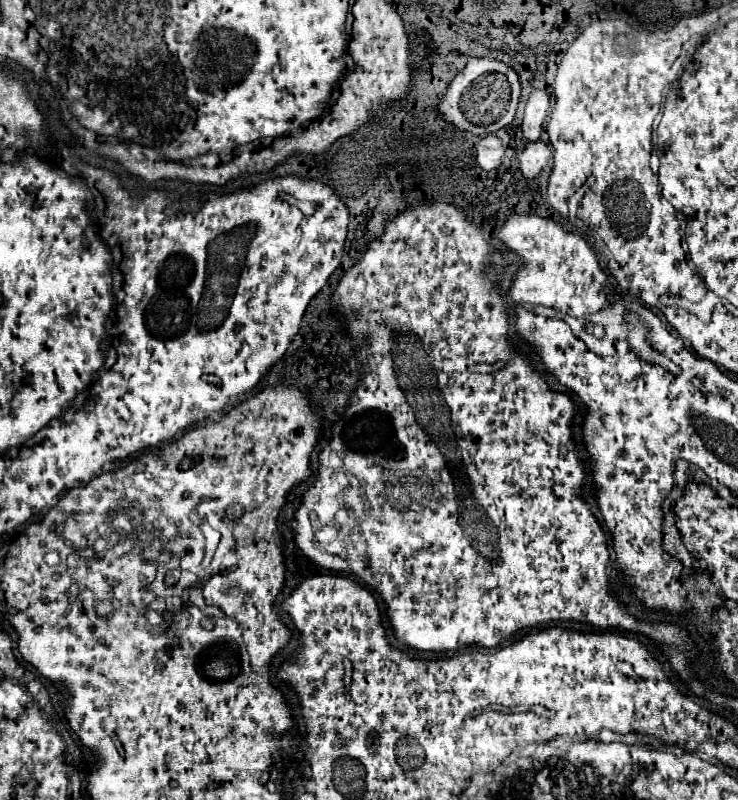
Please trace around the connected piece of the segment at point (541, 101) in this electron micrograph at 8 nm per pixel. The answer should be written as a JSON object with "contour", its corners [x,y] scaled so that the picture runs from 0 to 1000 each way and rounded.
{"contour":[[[726,111],[721,114],[715,129],[713,129],[713,136],[710,136],[710,151],[707,151],[707,164],[710,164],[710,171],[724,176],[732,171],[734,166],[734,156],[737,156],[737,149],[743,144],[743,136],[745,136],[745,119],[734,111]]]}

